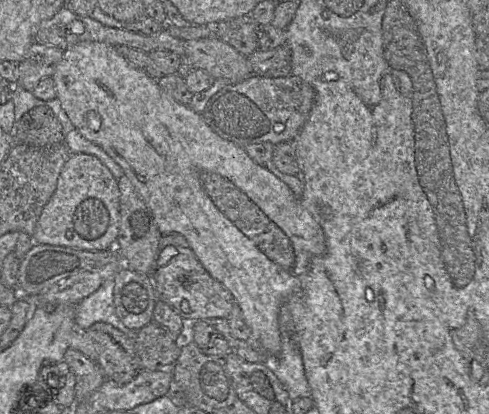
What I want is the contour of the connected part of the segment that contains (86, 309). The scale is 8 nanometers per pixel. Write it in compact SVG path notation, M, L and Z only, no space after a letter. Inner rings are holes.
M114 277L106 279L96 291L77 303L75 322L85 330L97 322L109 323L133 339L137 331L123 325L116 314L114 284Z

